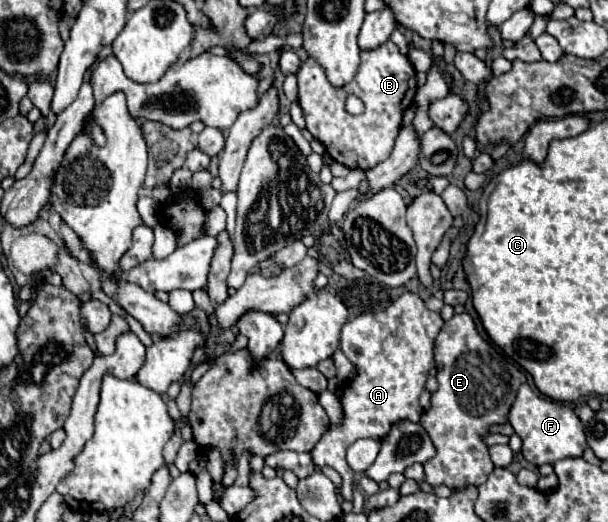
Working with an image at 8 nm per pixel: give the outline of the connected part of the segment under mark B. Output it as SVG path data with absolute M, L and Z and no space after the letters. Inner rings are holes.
M385 41L375 49L361 51L357 75L343 87L329 83L325 69L313 57L301 65L297 81L299 105L303 109L309 133L325 145L333 161L349 169L371 169L389 157L403 121L403 113L413 105L417 91L415 69L409 57L403 55L393 41ZM349 95L355 95L365 103L365 111L361 115L351 115L345 111L345 99Z

